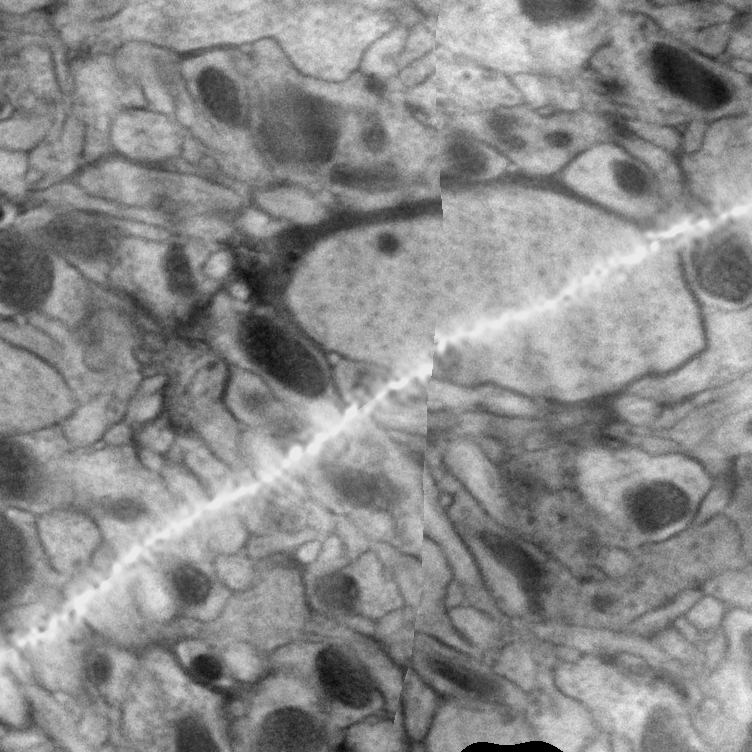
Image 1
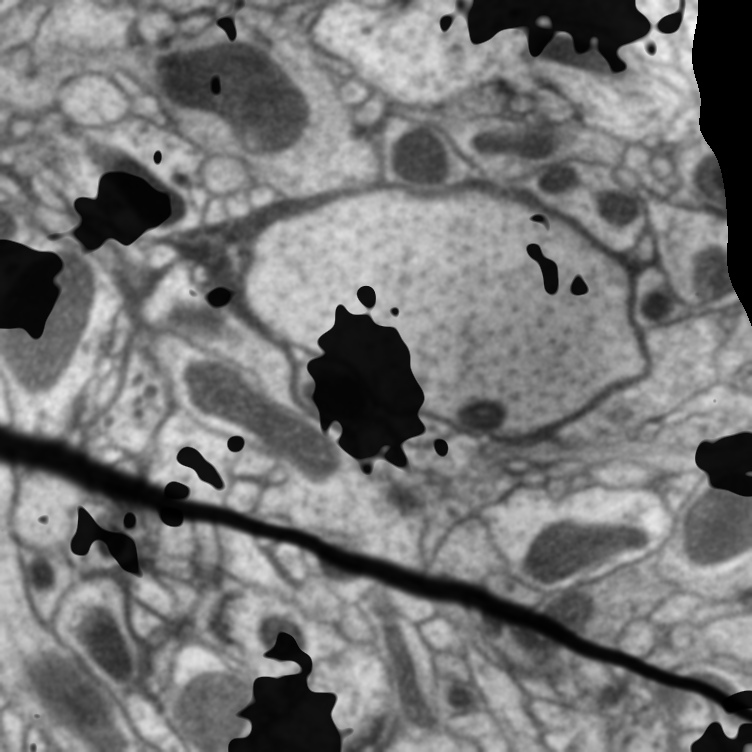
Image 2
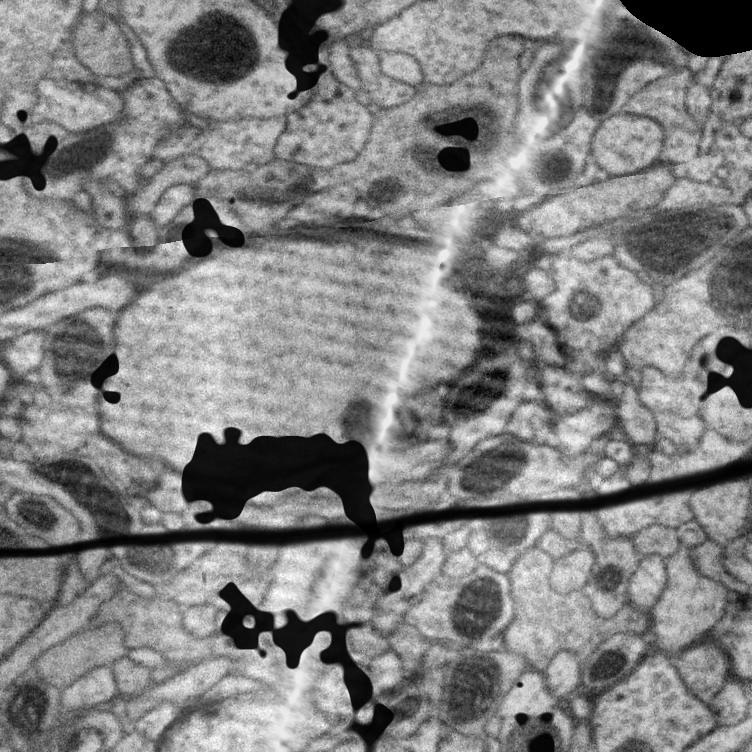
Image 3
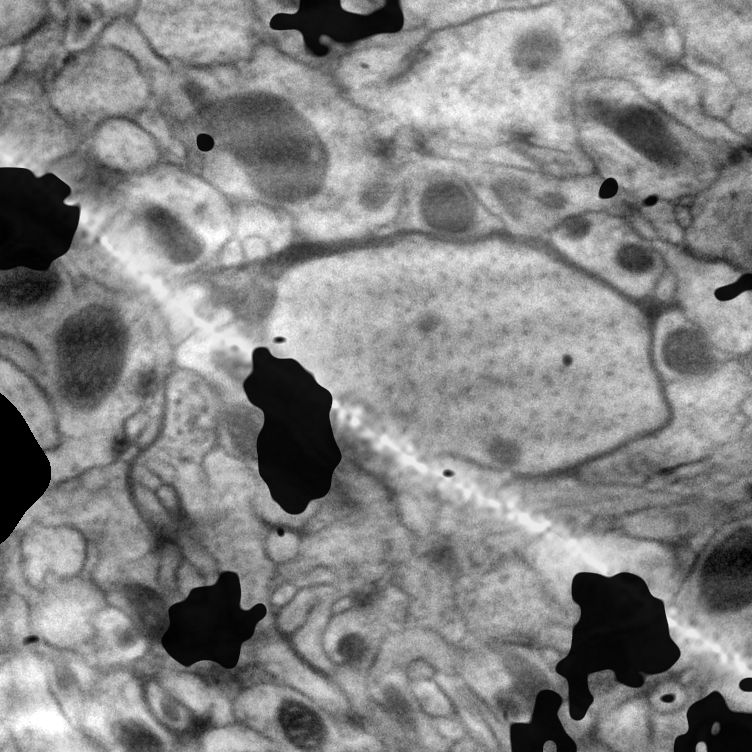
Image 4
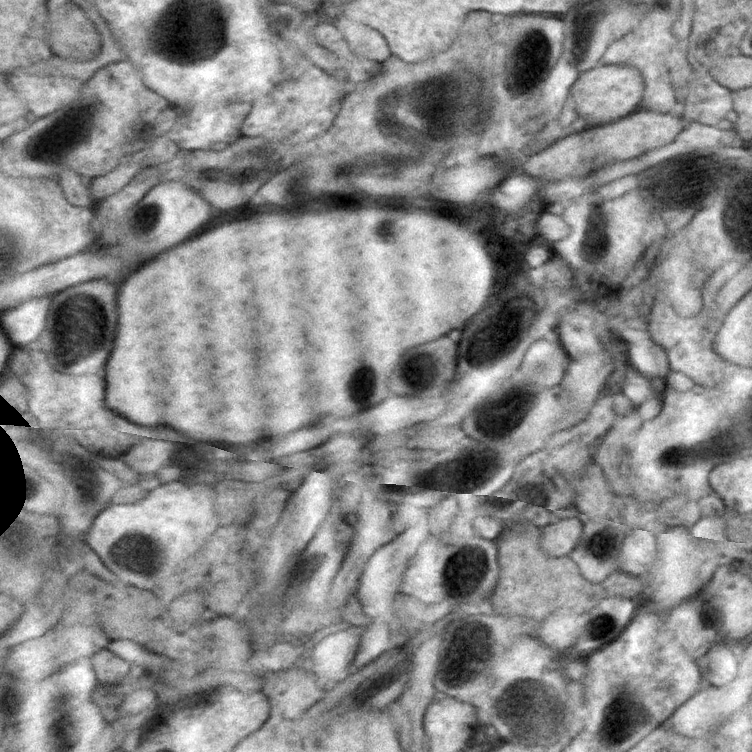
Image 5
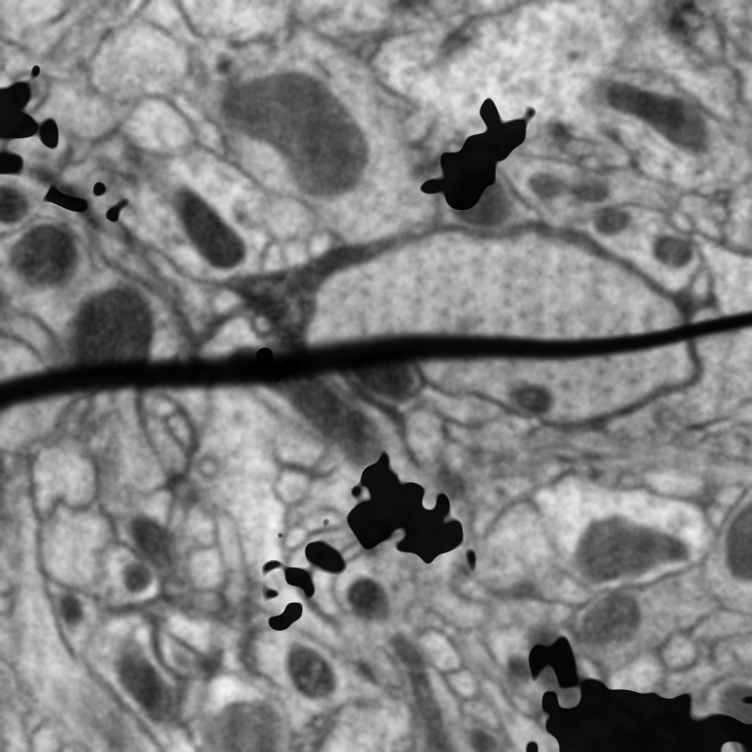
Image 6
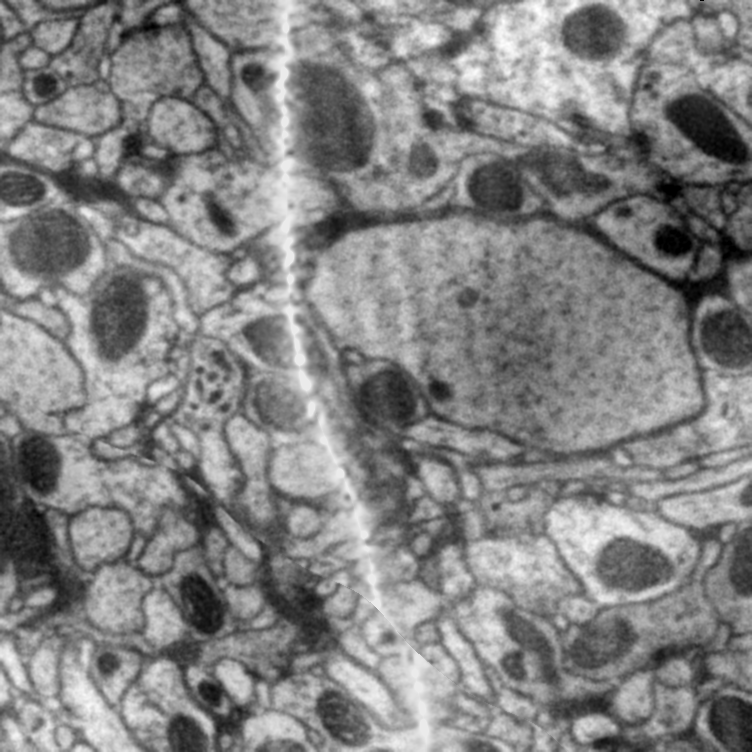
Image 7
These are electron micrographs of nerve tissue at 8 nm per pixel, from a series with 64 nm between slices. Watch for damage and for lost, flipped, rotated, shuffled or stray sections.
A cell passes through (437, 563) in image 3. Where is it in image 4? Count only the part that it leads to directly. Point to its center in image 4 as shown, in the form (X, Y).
(388, 682)

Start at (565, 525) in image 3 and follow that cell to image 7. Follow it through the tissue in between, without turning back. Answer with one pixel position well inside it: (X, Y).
(240, 572)

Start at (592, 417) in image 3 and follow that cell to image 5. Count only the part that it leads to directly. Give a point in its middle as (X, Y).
(583, 380)

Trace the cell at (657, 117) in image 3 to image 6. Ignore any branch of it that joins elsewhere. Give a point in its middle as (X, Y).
(140, 60)

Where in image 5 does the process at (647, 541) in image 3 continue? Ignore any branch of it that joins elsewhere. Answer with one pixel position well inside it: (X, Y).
(680, 511)

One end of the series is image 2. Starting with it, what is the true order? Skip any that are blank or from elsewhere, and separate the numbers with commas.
2, 6, 4, 7, 1, 5, 3

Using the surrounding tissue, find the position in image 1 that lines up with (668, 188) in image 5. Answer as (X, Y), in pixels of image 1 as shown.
(102, 240)

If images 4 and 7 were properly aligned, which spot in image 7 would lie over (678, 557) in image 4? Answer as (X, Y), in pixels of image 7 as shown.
(706, 544)

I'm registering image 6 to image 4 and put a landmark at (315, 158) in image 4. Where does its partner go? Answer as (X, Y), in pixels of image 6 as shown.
(353, 149)

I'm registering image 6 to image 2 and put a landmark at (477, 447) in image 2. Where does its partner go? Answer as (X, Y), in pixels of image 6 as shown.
(527, 428)

